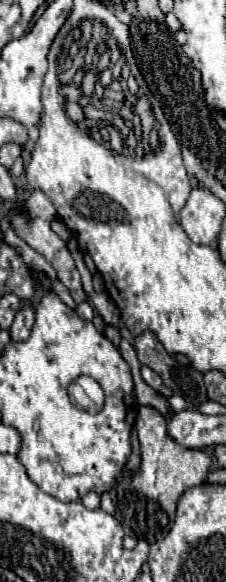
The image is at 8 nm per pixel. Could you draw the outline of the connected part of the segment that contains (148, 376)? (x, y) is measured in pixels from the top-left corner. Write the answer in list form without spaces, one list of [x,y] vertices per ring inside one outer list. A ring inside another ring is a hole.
[[[142,366],[141,371],[142,373],[142,379],[156,391],[156,393],[160,393],[160,395],[164,395],[166,399],[170,399],[174,393],[172,393],[172,389],[168,389],[164,383],[162,383],[162,379],[160,379],[160,375],[156,373],[156,371],[152,371],[147,366]]]

